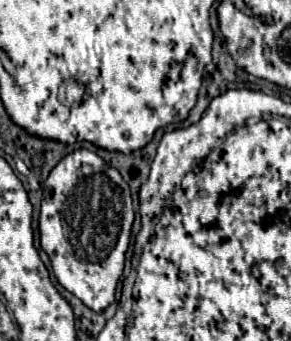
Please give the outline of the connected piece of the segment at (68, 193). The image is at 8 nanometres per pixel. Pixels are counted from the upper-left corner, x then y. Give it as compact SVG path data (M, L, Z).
M78 149L66 155L48 175L44 183L42 215L40 215L40 245L46 251L58 283L76 295L86 307L100 313L116 299L116 285L124 271L124 259L130 245L134 223L134 207L130 187L122 175L104 163L102 157L88 149Z

